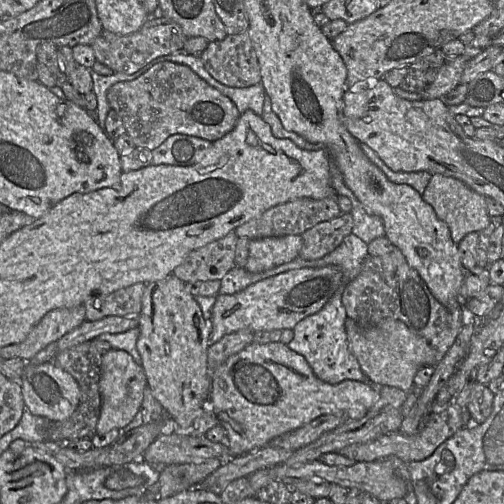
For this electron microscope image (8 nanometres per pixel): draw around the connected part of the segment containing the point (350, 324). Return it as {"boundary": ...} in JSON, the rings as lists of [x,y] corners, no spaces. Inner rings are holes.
{"boundary":[[[347,317],[345,330],[349,350],[372,383],[396,387],[408,394],[414,387],[414,377],[418,370],[438,363],[435,349],[400,320],[384,319],[375,326],[362,327]]]}

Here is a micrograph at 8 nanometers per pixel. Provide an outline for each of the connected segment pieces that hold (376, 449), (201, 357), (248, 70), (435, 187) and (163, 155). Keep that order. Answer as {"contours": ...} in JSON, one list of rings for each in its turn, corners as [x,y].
{"contours":[[[[452,402],[442,408],[433,411],[428,417],[424,428],[416,435],[405,435],[400,431],[381,436],[374,441],[363,444],[352,444],[338,451],[339,454],[354,460],[355,462],[374,462],[386,460],[395,456],[405,463],[421,461],[433,454],[433,452],[448,438],[464,427],[462,414],[458,406]]],[[[171,274],[164,280],[146,283],[142,296],[142,309],[139,314],[140,335],[137,350],[141,356],[142,368],[148,387],[154,398],[163,407],[166,419],[187,427],[196,418],[196,411],[208,407],[211,391],[211,372],[208,368],[207,353],[211,326],[202,315],[195,297],[185,288],[185,282]]],[[[248,31],[209,42],[199,56],[207,72],[225,86],[245,88],[261,82],[259,63]]],[[[433,174],[422,197],[425,202],[432,206],[437,217],[447,224],[452,240],[456,244],[460,243],[467,234],[479,233],[491,223],[491,218],[487,212],[486,197],[456,178],[443,174]]],[[[175,134],[151,151],[151,164],[190,166],[199,162],[211,145],[211,141],[199,137]]]]}

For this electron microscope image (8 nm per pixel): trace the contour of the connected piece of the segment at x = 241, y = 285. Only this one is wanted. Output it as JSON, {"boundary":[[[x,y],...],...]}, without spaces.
{"boundary":[[[297,257],[291,262],[282,264],[275,268],[258,272],[250,273],[244,268],[234,266],[228,273],[220,280],[219,294],[235,294],[246,287],[266,278],[270,278],[279,272],[288,269],[298,269],[306,267],[306,260]]]}

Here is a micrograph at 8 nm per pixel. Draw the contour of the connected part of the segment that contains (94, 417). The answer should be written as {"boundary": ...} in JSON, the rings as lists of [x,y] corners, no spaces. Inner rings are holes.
{"boundary":[[[93,341],[80,343],[72,348],[61,351],[53,362],[64,369],[77,381],[80,389],[79,403],[66,420],[50,421],[47,426],[47,440],[61,444],[77,441],[83,438],[92,438],[96,432],[101,409],[101,394],[99,381],[101,377],[101,361],[103,354],[98,351]]]}

